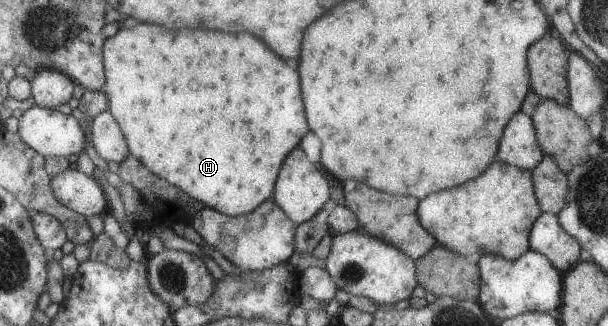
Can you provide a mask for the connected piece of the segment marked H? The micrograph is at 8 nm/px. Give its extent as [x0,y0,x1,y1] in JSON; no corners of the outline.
[101,24,309,216]

